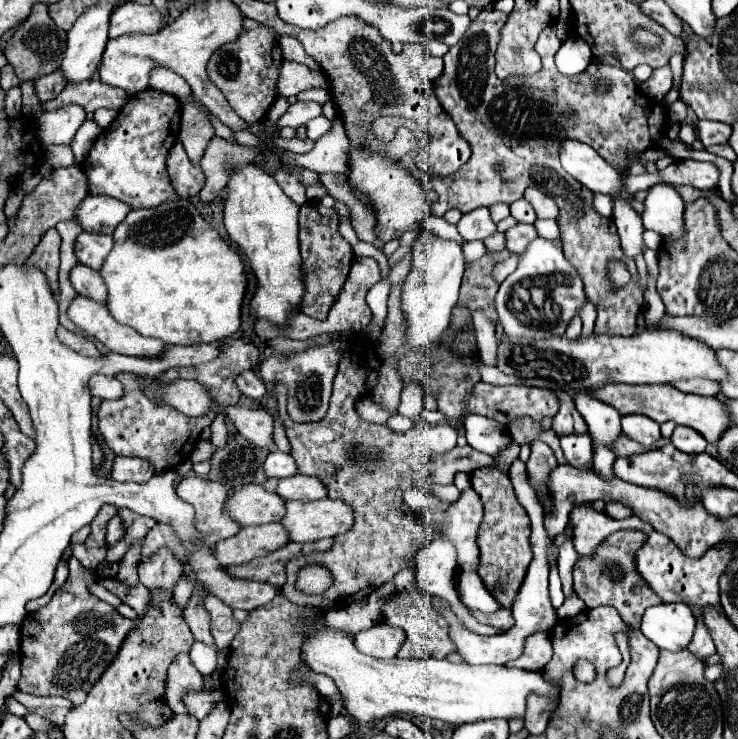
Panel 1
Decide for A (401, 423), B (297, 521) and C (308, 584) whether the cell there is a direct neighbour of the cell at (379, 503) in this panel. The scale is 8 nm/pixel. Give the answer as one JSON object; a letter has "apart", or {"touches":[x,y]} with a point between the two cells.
{"A":{"touches":[398,431]},"B":{"touches":[353,510]},"C":{"touches":[320,592]}}

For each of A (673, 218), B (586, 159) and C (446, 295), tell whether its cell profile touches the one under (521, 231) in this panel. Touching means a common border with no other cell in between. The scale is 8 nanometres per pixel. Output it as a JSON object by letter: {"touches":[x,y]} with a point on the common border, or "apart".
{"A":"apart","B":"apart","C":"apart"}

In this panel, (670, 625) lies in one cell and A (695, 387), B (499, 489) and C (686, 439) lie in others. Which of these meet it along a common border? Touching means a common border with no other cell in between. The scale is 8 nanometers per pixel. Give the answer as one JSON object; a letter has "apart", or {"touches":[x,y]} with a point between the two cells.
{"A":"apart","B":"apart","C":"apart"}

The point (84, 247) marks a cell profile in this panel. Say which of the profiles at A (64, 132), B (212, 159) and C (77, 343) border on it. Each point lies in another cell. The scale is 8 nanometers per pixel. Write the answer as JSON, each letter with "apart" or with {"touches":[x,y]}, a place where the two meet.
{"A":"apart","B":"apart","C":"apart"}

